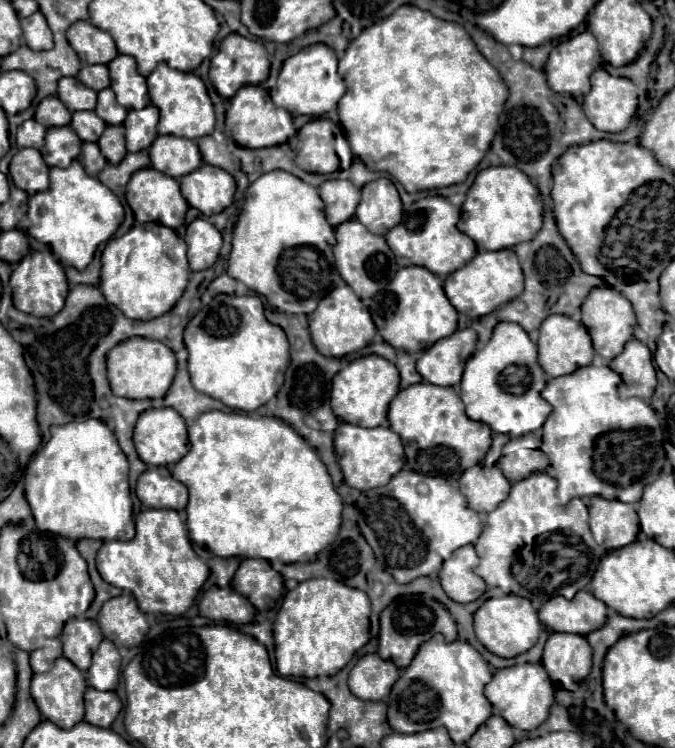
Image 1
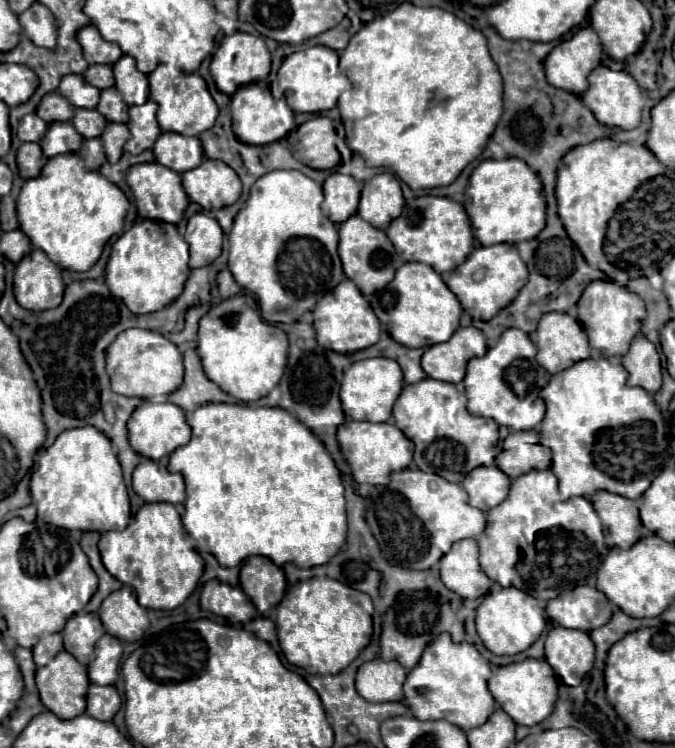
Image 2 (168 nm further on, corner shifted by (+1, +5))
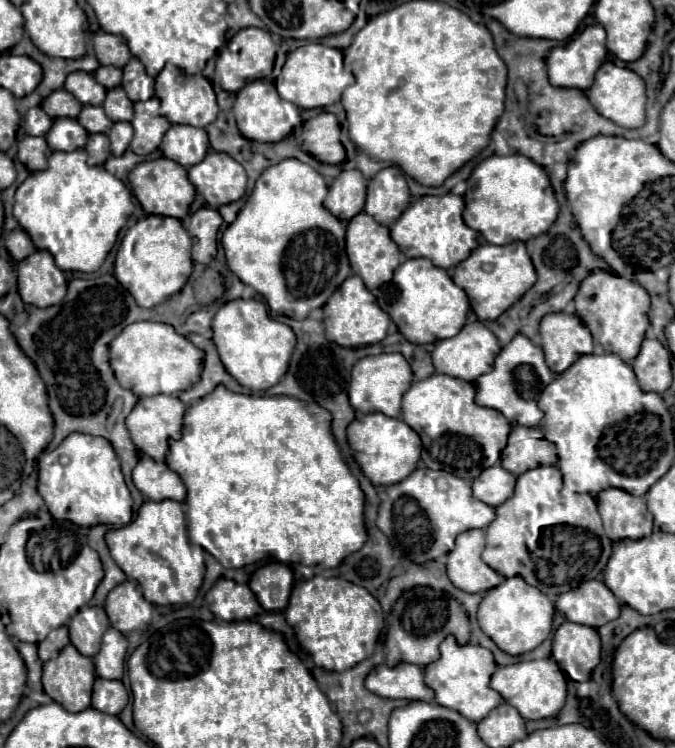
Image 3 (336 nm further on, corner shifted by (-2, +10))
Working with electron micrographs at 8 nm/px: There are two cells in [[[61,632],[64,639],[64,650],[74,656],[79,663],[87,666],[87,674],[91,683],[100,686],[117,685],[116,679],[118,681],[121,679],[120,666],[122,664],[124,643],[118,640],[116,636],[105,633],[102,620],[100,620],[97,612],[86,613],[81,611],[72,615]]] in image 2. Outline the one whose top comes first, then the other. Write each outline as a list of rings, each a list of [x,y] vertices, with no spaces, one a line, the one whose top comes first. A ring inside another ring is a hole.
[[[83,611],[69,617],[61,632],[64,650],[84,666],[88,666],[93,661],[96,642],[105,635],[102,620],[97,612]]]
[[[105,633],[96,642],[95,656],[93,661],[87,666],[87,674],[91,683],[100,686],[116,686],[120,681],[120,666],[122,664],[122,656],[124,643],[118,640],[116,636]]]

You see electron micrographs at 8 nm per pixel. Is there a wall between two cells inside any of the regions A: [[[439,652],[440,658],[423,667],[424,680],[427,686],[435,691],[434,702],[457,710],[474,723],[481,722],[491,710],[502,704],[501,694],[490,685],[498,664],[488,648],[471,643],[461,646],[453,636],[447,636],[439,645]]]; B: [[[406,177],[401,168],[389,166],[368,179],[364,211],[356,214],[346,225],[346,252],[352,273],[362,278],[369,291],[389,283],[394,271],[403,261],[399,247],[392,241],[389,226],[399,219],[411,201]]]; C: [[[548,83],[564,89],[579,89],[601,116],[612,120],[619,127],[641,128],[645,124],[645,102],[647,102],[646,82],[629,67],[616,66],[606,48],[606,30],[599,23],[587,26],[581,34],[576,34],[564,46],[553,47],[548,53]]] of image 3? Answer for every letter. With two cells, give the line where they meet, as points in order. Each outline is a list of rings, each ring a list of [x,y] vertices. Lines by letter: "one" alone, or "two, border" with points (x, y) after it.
A: one
B: two, border (363, 211), (379, 223), (388, 226)
C: two, border (607, 58), (594, 73), (591, 84), (587, 89), (583, 90)

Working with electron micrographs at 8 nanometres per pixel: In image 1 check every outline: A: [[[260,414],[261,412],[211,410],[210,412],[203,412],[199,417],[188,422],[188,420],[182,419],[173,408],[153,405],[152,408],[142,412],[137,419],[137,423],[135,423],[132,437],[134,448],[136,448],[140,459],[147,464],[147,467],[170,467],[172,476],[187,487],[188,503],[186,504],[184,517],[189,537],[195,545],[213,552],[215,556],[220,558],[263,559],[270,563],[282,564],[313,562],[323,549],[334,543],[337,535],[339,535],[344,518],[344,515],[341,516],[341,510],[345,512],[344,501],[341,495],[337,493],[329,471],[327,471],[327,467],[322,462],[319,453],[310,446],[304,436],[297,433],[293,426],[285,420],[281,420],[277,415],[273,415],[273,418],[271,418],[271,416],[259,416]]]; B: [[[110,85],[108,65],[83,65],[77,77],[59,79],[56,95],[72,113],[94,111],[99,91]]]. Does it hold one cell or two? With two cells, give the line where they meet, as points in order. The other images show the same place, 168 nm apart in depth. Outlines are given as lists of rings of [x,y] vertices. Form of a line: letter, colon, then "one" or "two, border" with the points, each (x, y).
A: two, border (187, 421), (188, 450), (170, 467)
B: two, border (75, 77), (87, 87), (98, 92)

